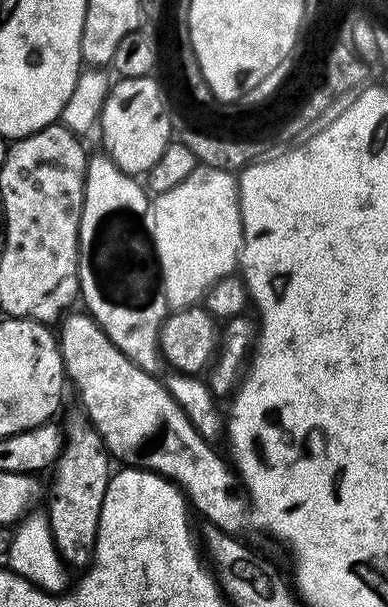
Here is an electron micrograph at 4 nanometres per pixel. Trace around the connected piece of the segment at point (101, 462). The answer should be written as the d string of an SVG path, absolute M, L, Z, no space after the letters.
M81 420L74 421L72 429L67 429L64 447L54 465L56 482L52 486L52 501L46 509L56 548L68 566L89 563L96 541L98 518L102 514L102 498L106 494L110 475L110 453L104 446L104 439L97 434L95 428Z

